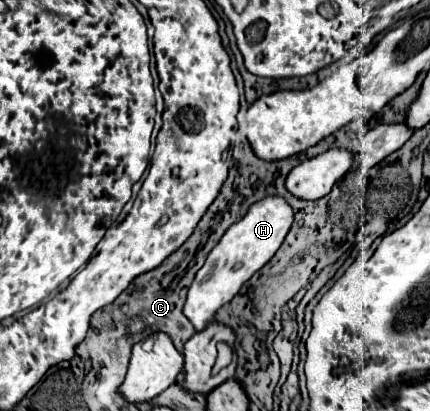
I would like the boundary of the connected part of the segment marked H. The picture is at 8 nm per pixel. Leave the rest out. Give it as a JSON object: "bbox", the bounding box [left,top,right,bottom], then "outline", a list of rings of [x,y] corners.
{"bbox":[184,194,294,330],"outline":[[[274,194],[262,198],[260,202],[254,202],[248,208],[246,216],[226,230],[222,240],[208,254],[206,264],[198,270],[188,290],[184,314],[194,324],[196,330],[202,330],[210,320],[214,320],[216,310],[226,302],[230,302],[236,296],[236,292],[242,288],[242,284],[276,254],[292,222],[294,222],[292,206],[284,200],[284,196]]]}

